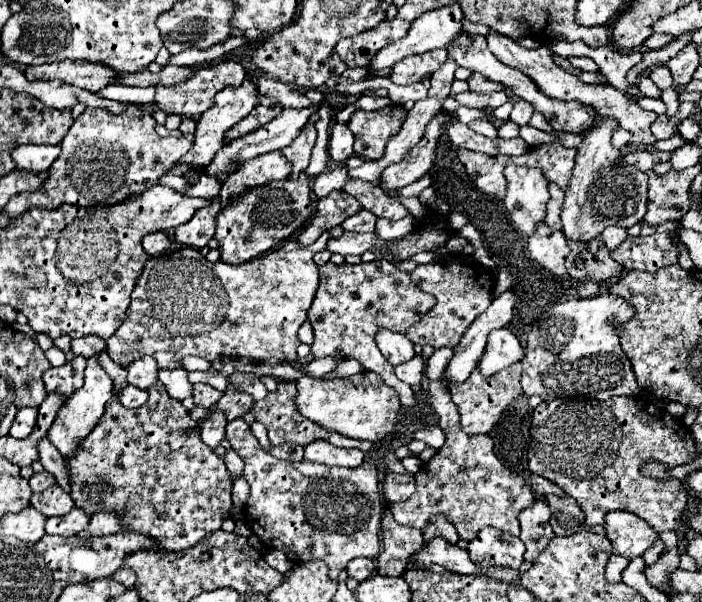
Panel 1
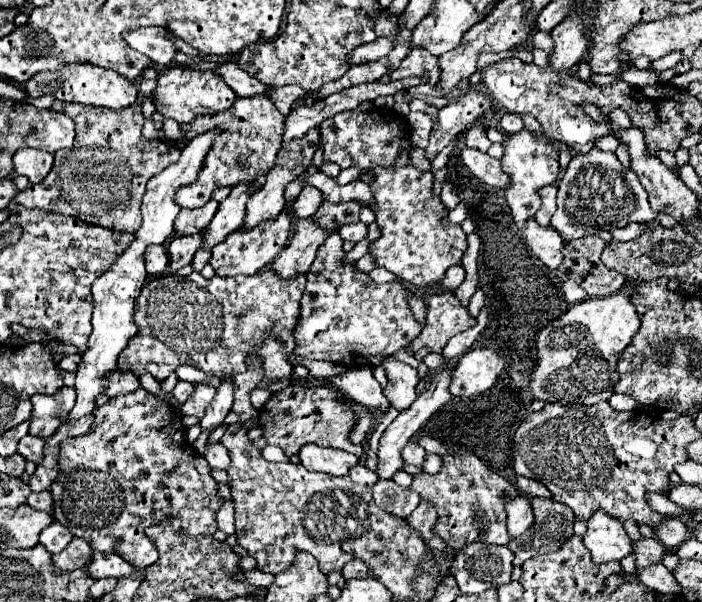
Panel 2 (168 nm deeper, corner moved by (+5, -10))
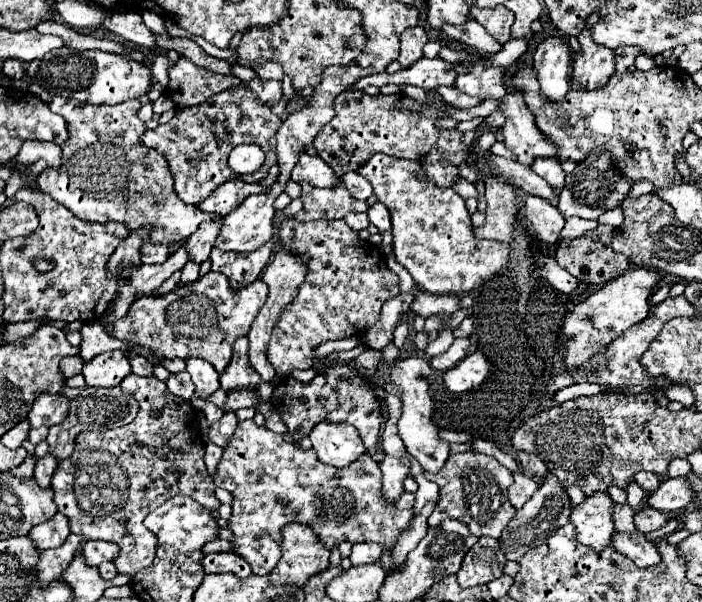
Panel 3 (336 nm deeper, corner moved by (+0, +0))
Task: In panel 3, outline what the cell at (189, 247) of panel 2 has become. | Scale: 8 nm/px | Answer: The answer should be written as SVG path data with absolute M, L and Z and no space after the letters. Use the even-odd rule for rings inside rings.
M179 247L165 263L147 265L142 264L131 273L131 285L137 289L139 295L151 295L165 279L169 279L175 271L183 269L187 263L187 251Z

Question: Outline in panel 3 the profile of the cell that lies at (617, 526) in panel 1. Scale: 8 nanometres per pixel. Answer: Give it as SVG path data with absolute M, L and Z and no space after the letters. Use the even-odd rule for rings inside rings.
M595 493L585 497L583 503L571 505L569 521L575 525L577 541L581 545L603 549L611 545L611 533L615 531L611 521L613 501L607 493Z

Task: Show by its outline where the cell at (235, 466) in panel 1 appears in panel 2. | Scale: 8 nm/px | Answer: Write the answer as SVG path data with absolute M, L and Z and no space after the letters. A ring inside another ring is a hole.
M222 443L208 445L204 457L206 457L206 461L210 463L212 469L226 469L226 467L230 467L230 457L228 457L226 447L222 447Z

